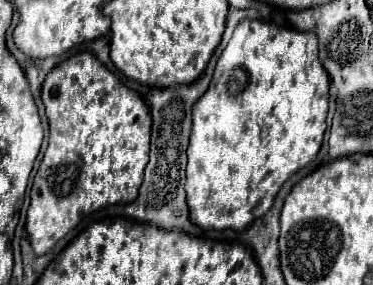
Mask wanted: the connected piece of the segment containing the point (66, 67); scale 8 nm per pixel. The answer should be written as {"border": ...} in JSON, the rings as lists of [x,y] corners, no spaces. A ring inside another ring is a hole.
{"border":[[[77,53],[57,65],[43,83],[49,145],[31,187],[25,229],[35,255],[55,247],[85,215],[115,203],[131,203],[149,161],[151,117],[139,93],[125,87],[95,55]]]}

